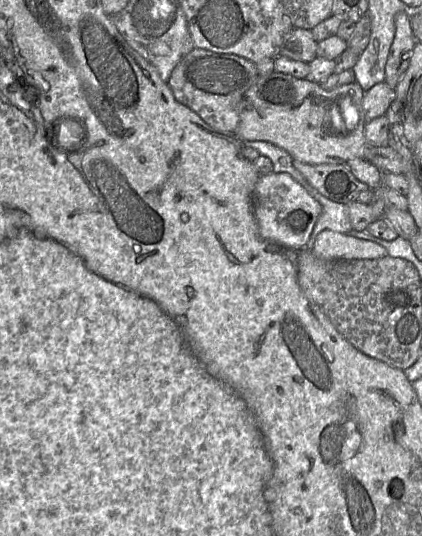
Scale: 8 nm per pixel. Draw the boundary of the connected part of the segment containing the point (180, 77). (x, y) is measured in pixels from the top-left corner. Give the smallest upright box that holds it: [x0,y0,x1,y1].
[168,48,258,134]

